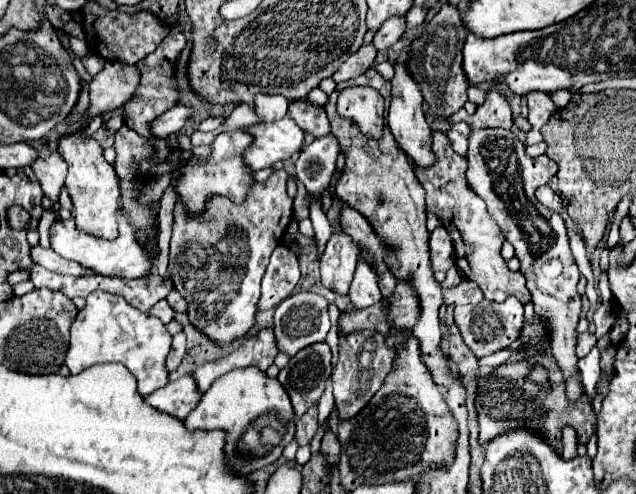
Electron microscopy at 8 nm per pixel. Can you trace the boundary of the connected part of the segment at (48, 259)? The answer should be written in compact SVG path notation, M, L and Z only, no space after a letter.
M35 245L31 249L31 257L37 265L43 265L45 269L49 271L55 271L55 273L61 273L61 275L73 275L73 277L79 277L79 275L93 275L93 271L89 267L83 267L75 261L69 261L69 259L63 259L61 255L55 255L55 251L49 249L43 249L41 245Z

